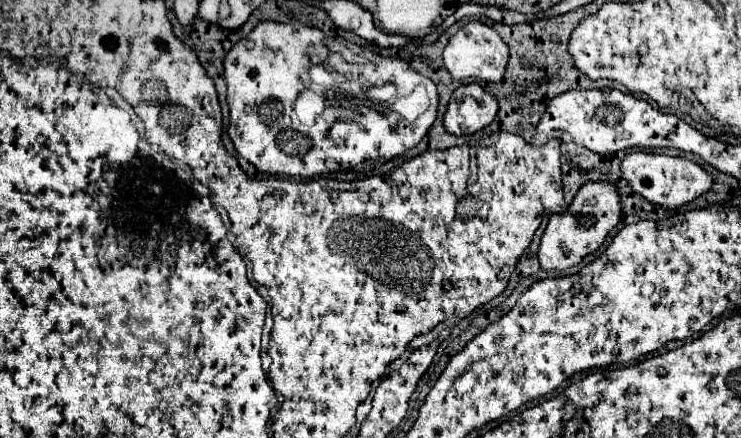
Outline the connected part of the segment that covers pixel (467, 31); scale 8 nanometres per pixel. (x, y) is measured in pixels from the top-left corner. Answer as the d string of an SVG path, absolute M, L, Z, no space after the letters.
M470 21L458 33L448 41L444 49L444 67L452 73L456 79L466 79L466 77L476 77L482 81L502 81L506 65L508 65L508 45L500 39L500 35L480 23L480 21Z

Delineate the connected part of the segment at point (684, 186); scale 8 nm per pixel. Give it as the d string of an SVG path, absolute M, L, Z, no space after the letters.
M628 153L620 165L622 177L628 179L634 193L644 197L654 205L662 205L668 209L682 207L688 201L694 201L702 193L712 187L712 175L708 175L700 165L680 157L668 155L652 155L652 153Z

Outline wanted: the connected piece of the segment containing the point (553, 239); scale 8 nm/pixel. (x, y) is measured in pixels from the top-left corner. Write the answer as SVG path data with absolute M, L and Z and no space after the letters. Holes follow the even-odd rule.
M588 181L580 187L578 195L564 213L554 213L540 239L538 261L544 271L562 271L578 265L588 253L594 253L606 239L612 227L620 221L620 199L612 183ZM594 201L594 205L592 205Z

